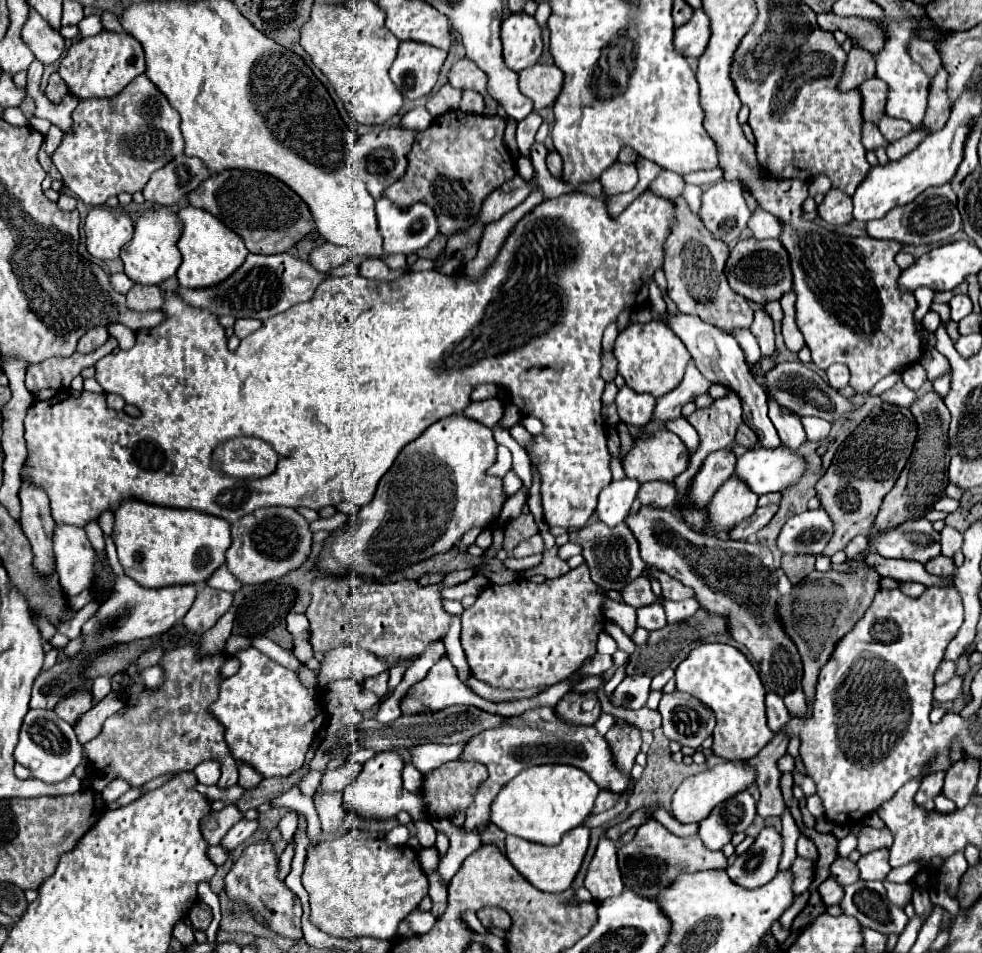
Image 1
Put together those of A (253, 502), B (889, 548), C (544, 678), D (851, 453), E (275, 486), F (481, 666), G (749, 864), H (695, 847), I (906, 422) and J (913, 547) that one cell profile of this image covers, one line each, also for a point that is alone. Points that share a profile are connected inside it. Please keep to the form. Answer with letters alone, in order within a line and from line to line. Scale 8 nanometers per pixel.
A E
B J
C F
D I
G
H

